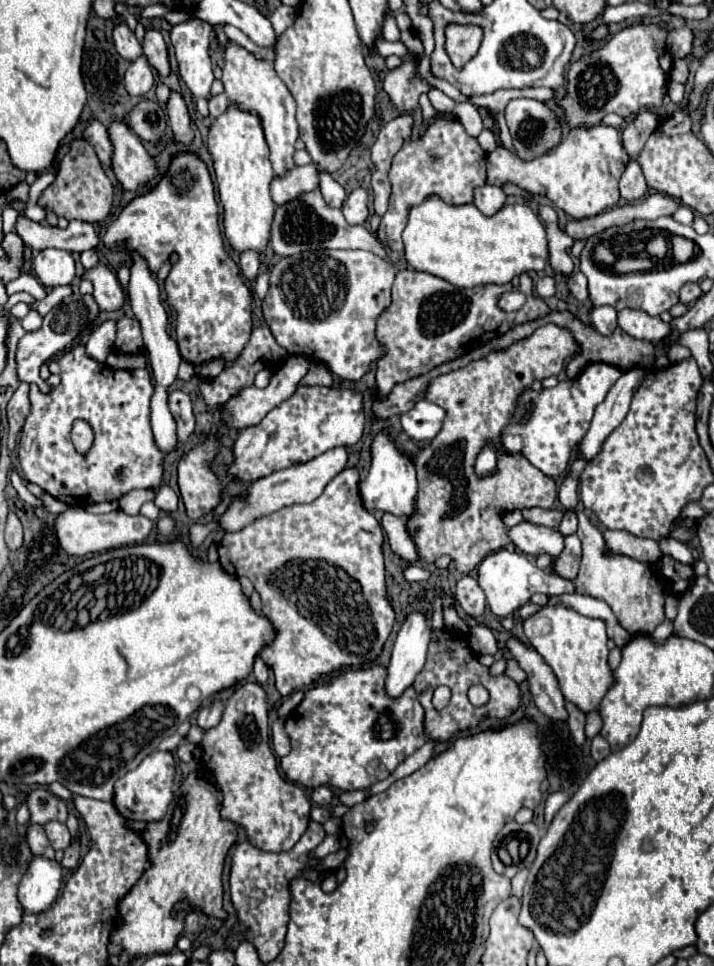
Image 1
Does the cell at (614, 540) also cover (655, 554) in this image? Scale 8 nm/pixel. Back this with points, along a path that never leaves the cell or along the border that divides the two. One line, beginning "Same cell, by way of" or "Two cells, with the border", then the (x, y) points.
Same cell, by way of (652, 550)

